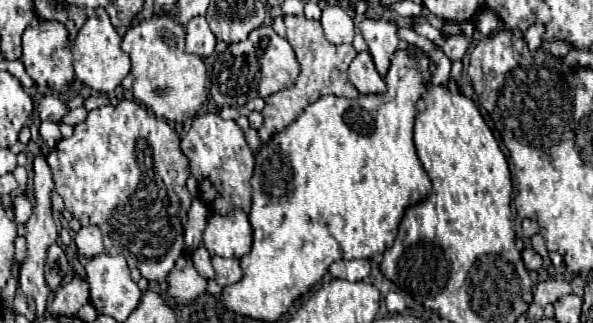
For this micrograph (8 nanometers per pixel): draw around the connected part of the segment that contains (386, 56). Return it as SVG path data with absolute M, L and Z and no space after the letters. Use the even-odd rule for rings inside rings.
M364 19L358 29L362 31L366 43L368 43L368 51L376 63L376 71L386 77L392 57L396 51L412 51L412 47L398 37L398 25L392 21L372 21L372 19Z

